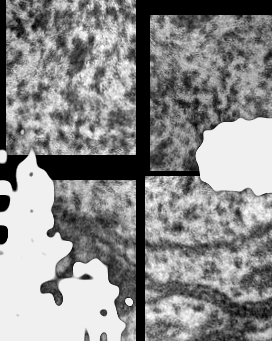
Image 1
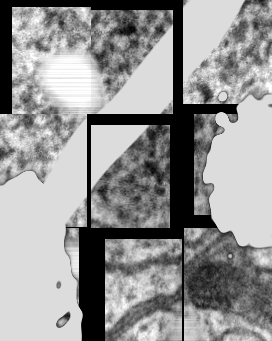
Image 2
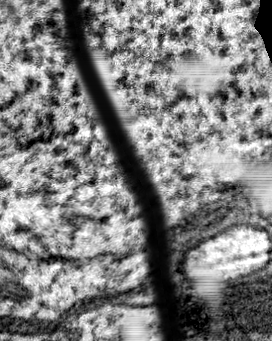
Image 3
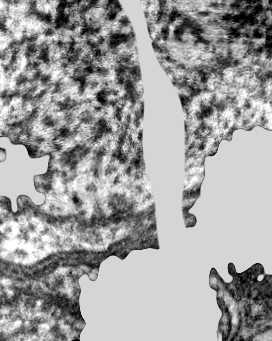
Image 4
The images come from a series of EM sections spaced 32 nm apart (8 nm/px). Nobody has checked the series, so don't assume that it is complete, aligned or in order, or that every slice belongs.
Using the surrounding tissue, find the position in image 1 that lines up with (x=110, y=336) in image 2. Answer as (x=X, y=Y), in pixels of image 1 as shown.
(x=237, y=308)

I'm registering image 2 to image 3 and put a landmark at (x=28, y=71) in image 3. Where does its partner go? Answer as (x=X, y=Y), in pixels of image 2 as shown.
(x=38, y=56)

